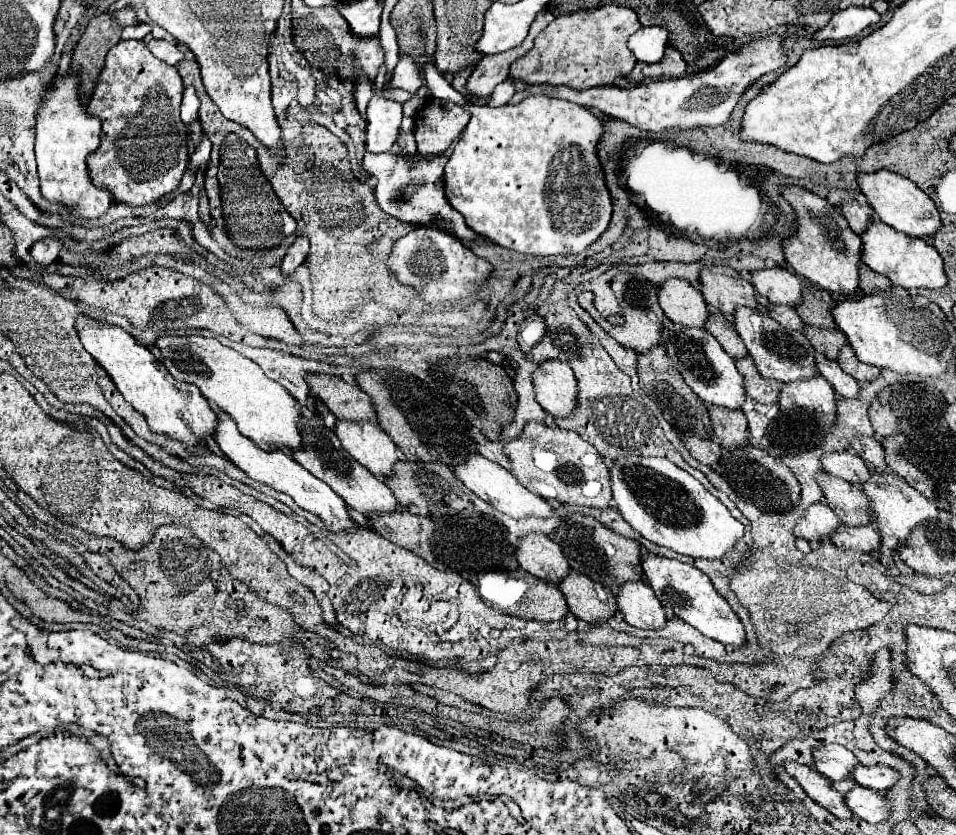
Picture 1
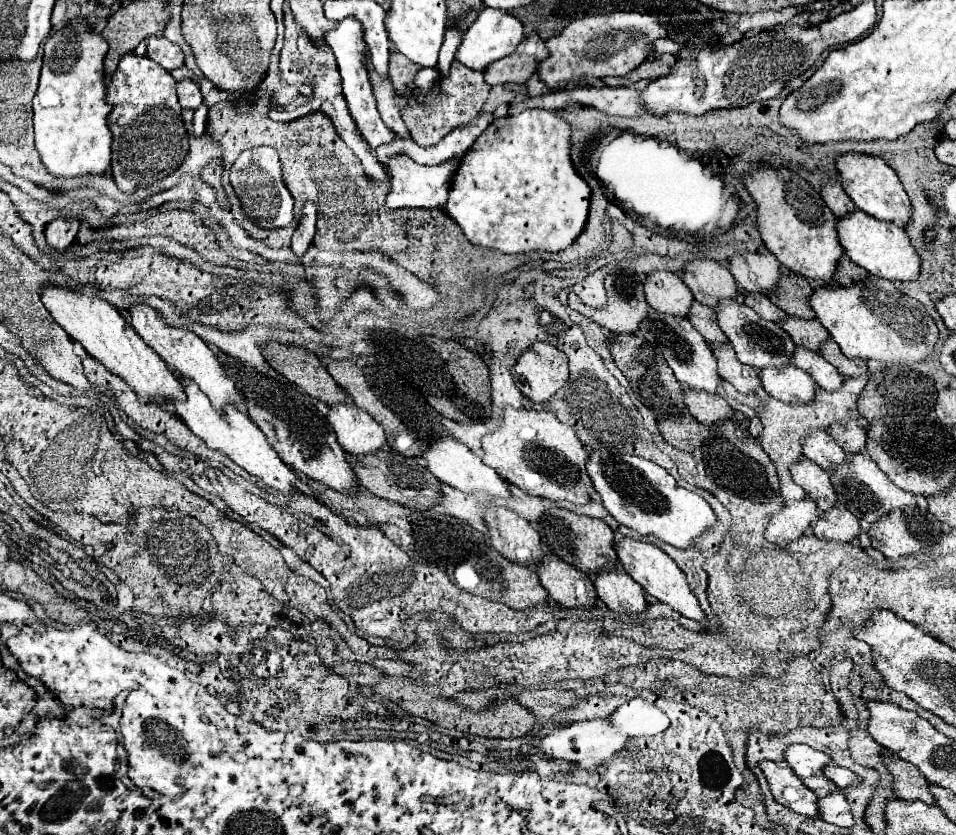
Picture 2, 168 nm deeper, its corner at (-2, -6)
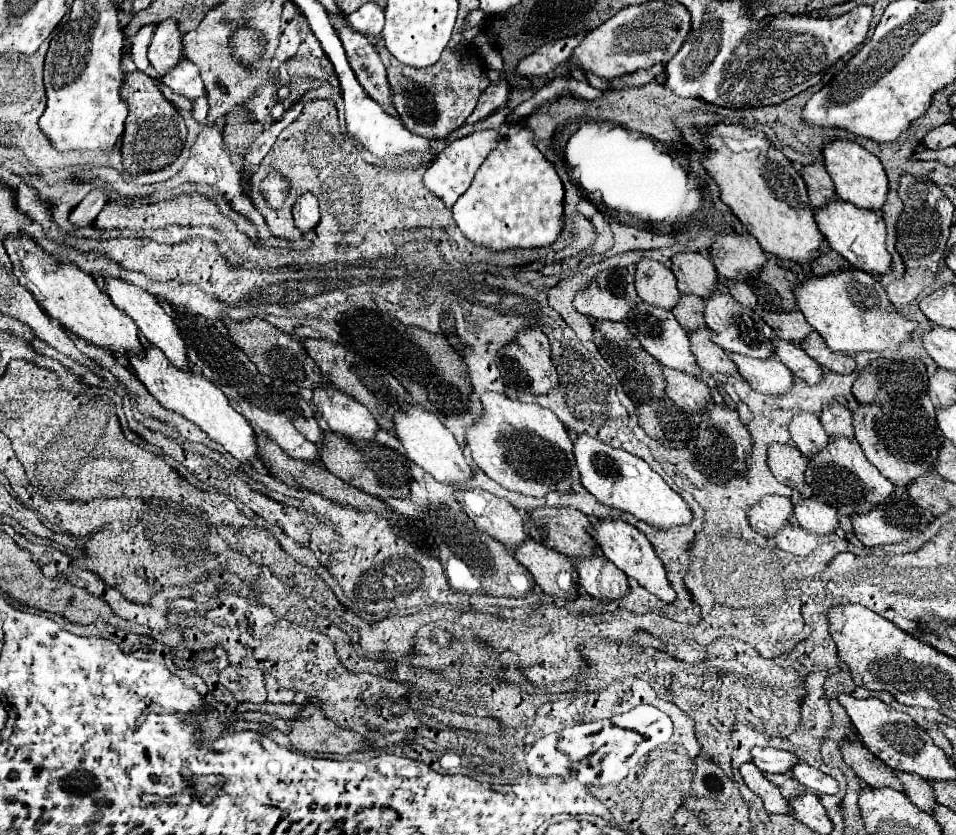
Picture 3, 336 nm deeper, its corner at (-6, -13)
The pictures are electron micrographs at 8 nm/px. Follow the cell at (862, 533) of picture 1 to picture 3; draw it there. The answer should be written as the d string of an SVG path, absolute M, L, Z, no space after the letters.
M802 498L794 504L794 518L804 530L816 534L830 534L838 528L836 510L818 502L816 498Z

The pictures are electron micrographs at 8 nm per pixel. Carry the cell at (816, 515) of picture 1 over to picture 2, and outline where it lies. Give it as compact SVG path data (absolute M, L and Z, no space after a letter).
M812 499L788 501L784 509L770 519L766 539L778 547L786 547L790 541L806 535L816 517L820 517L820 509Z

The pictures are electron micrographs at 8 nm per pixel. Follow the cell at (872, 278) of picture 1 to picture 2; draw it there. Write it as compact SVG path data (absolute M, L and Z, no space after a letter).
M842 259L842 263L838 263L838 271L836 271L836 281L842 285L842 287L848 287L848 285L854 285L858 281L864 281L868 279L868 273L864 269L860 269L860 265L856 265L854 261L850 259Z

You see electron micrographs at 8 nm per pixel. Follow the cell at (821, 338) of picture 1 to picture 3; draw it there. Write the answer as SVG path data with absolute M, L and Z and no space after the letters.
M792 308L790 312L782 312L782 314L764 310L762 318L776 332L778 338L794 342L794 344L800 344L812 332L812 326L804 320L798 308Z

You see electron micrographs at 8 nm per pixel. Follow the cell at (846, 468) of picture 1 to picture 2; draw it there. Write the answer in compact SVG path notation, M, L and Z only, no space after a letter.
M814 431L804 439L804 457L826 471L836 469L836 465L842 465L846 461L844 449L840 449L836 441L824 431Z

